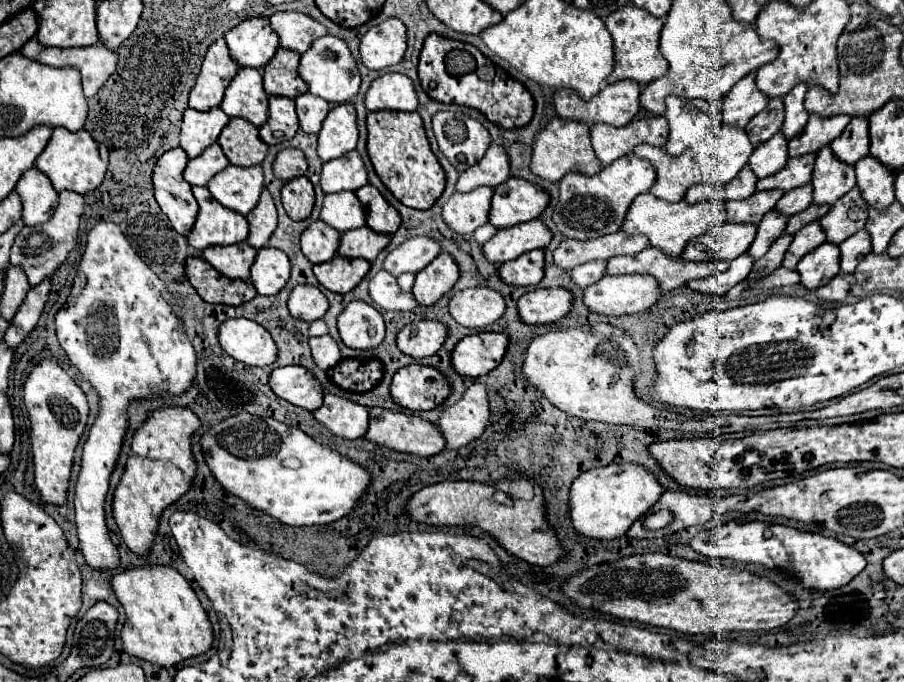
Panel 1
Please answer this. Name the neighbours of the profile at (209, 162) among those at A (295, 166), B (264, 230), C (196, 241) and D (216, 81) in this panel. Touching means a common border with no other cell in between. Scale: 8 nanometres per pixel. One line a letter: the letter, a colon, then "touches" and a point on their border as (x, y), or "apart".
A: apart
B: apart
C: touches (199, 185)
D: apart

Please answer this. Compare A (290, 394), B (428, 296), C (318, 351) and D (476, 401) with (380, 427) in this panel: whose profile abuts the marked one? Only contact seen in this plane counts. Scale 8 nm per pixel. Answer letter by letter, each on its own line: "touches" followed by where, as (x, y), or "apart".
A: apart
B: apart
C: apart
D: touches (442, 434)

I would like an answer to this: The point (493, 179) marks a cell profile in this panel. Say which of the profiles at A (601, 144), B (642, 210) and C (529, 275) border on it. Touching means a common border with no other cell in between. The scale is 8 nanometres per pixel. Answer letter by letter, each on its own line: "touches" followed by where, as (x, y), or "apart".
A: apart
B: apart
C: apart

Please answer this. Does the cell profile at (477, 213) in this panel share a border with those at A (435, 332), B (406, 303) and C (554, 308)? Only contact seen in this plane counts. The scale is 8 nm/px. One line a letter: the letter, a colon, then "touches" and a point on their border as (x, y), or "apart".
A: apart
B: apart
C: apart

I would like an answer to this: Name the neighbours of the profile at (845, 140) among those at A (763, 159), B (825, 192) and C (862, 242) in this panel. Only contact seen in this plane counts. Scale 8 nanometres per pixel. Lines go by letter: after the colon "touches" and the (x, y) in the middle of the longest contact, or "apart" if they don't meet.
A: apart
B: touches (840, 159)
C: apart

